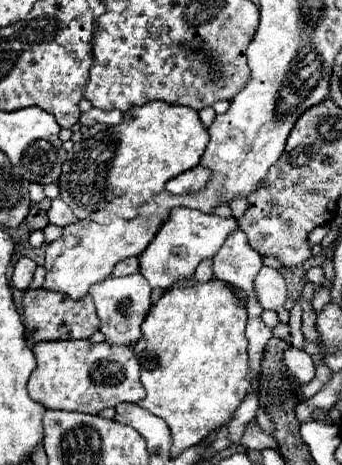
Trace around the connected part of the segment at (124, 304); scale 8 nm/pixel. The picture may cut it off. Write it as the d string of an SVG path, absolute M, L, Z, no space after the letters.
M141 273L127 275L127 277L109 277L101 283L95 283L91 287L89 295L95 301L97 317L101 321L99 331L105 335L105 343L135 345L135 341L139 341L139 337L143 337L141 323L143 323L145 313L151 307L151 285Z

